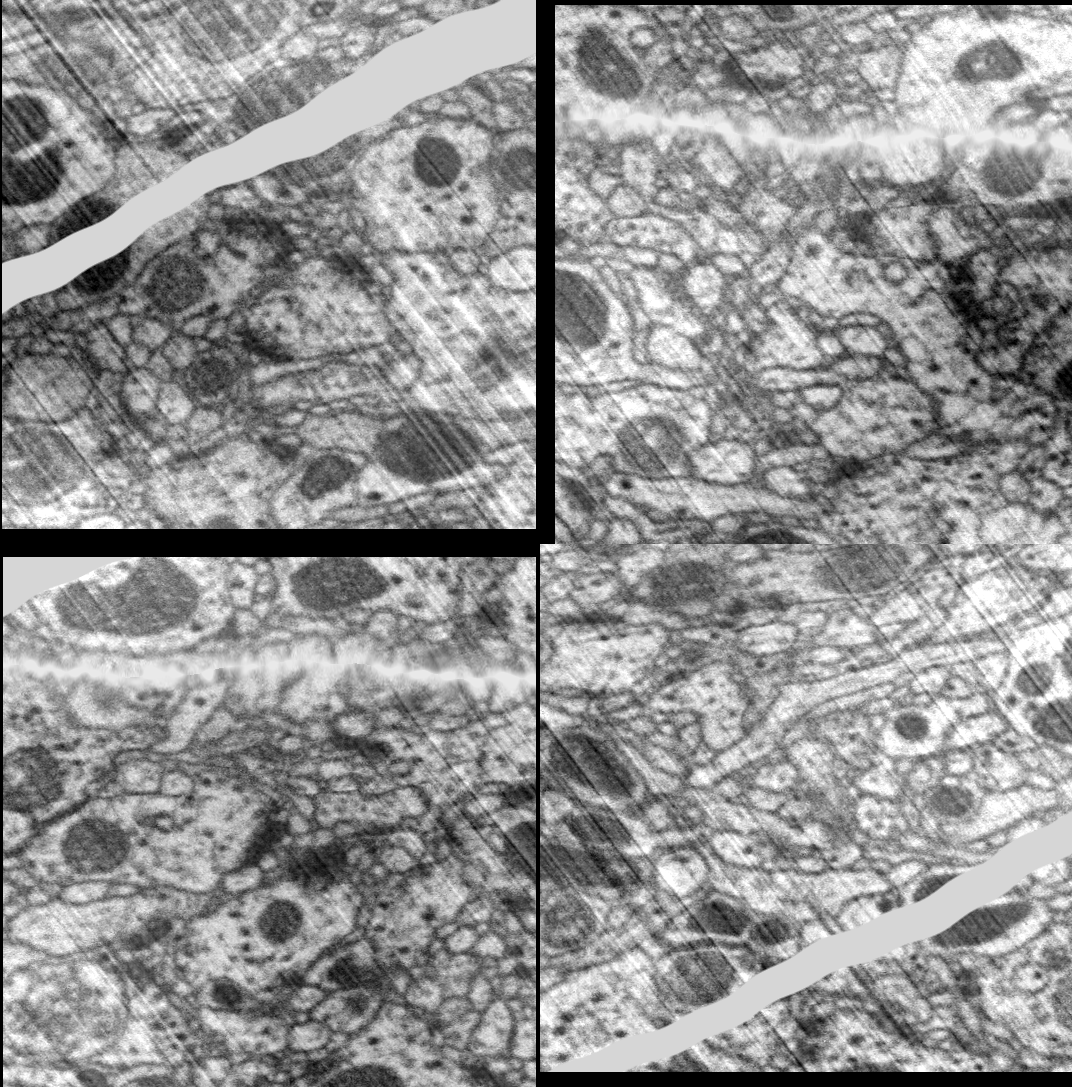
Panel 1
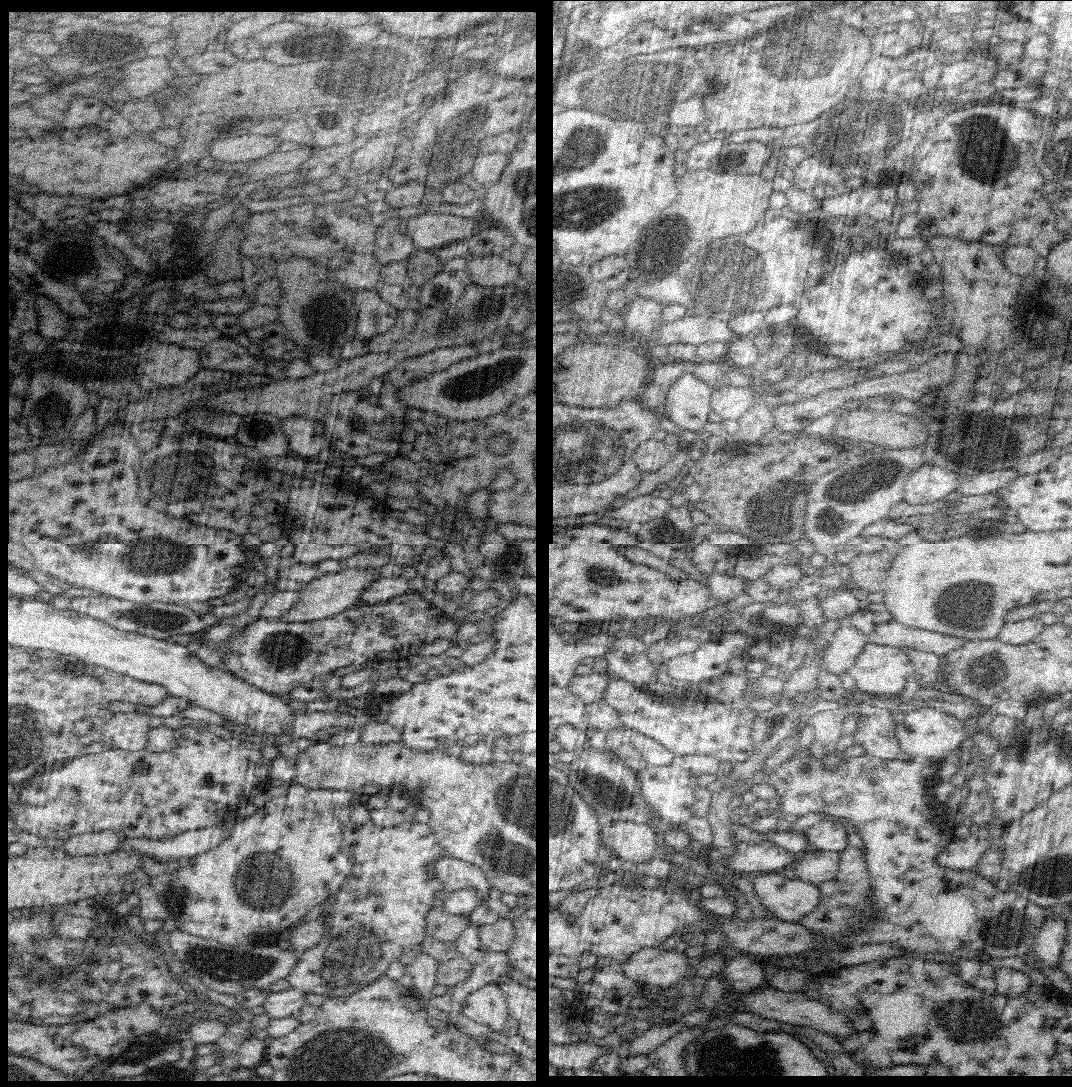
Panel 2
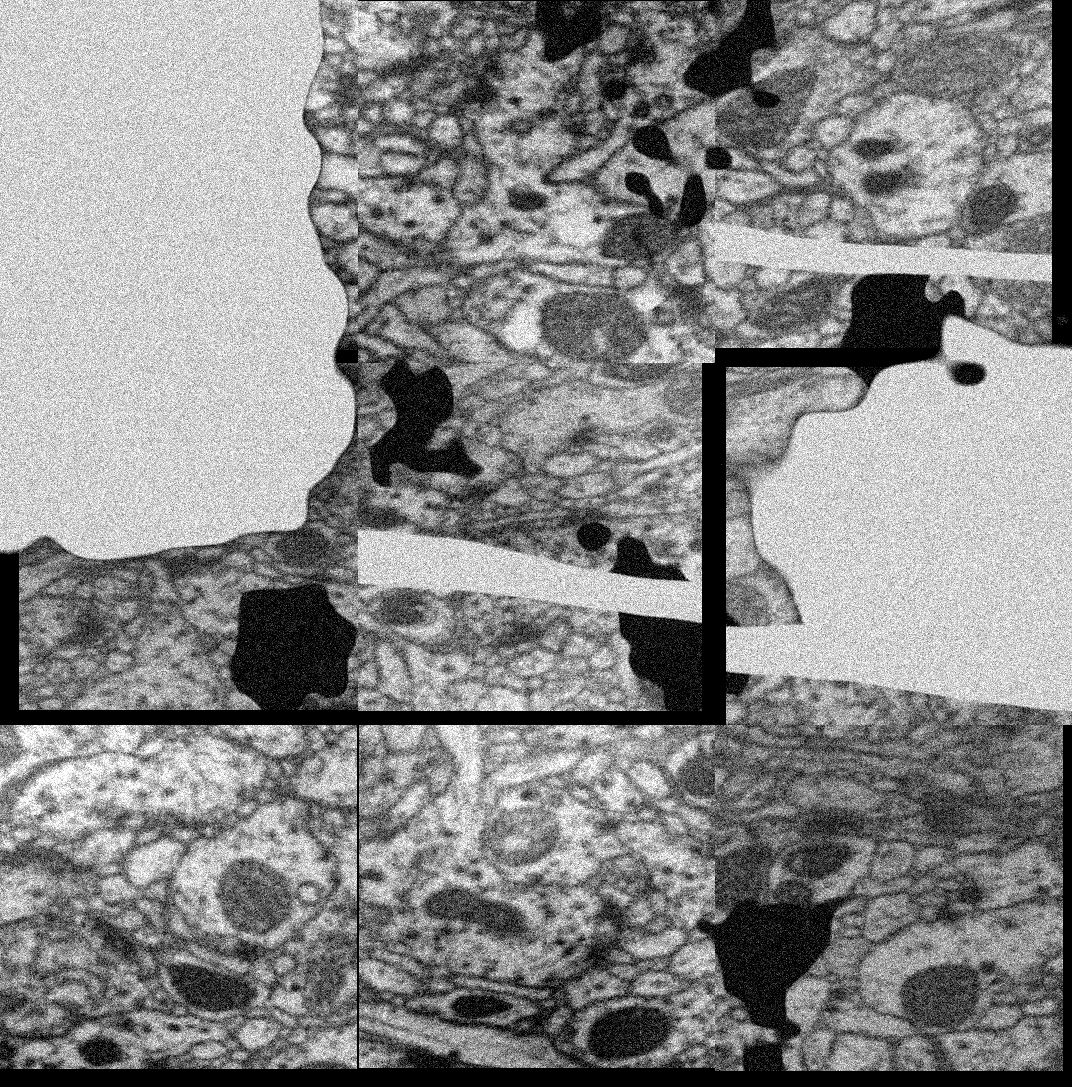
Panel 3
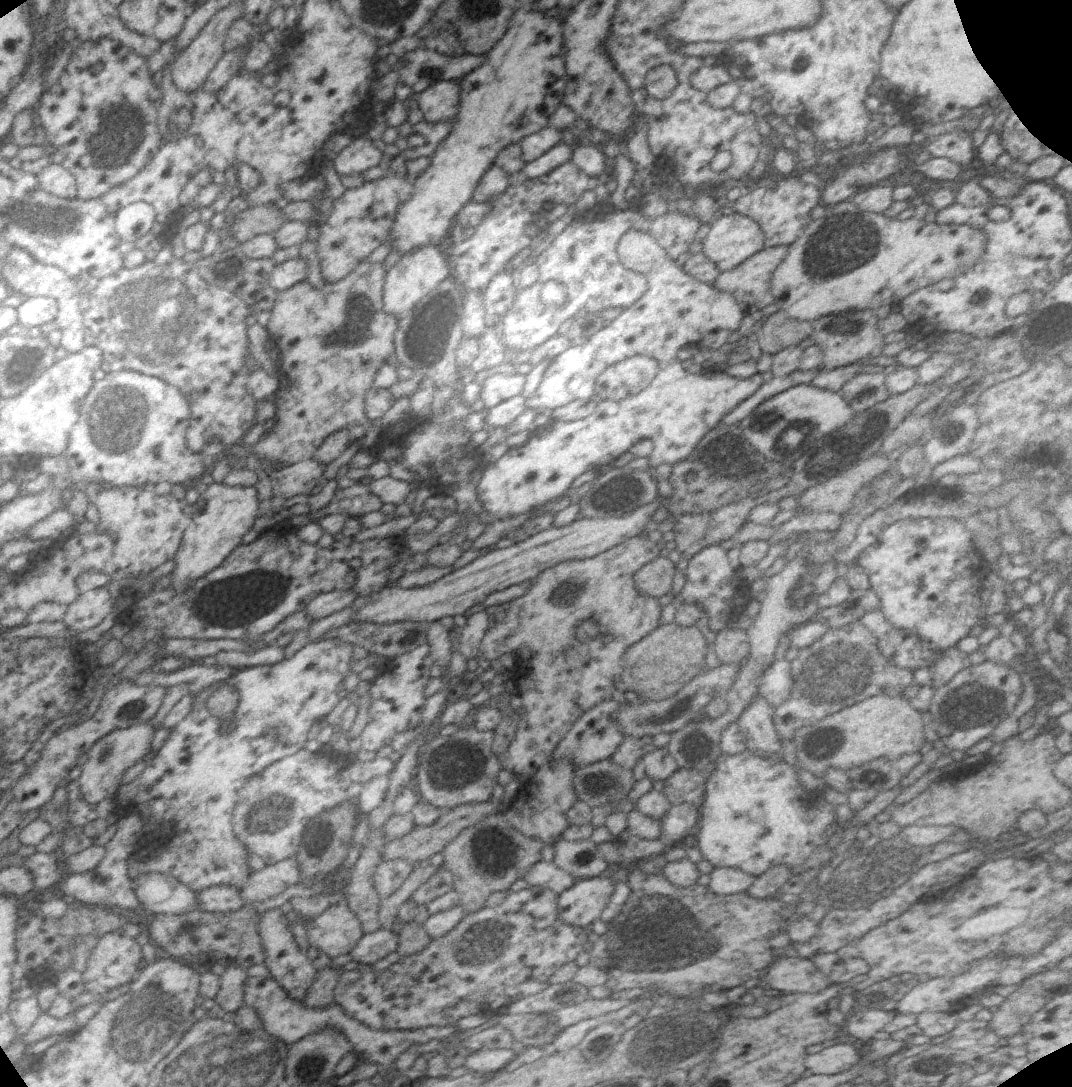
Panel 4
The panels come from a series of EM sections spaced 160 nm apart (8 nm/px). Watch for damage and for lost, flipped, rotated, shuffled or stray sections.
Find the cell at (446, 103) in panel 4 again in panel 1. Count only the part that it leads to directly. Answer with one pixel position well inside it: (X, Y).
(786, 482)

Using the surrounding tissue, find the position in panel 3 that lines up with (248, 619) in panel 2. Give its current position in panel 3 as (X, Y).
(596, 1000)

